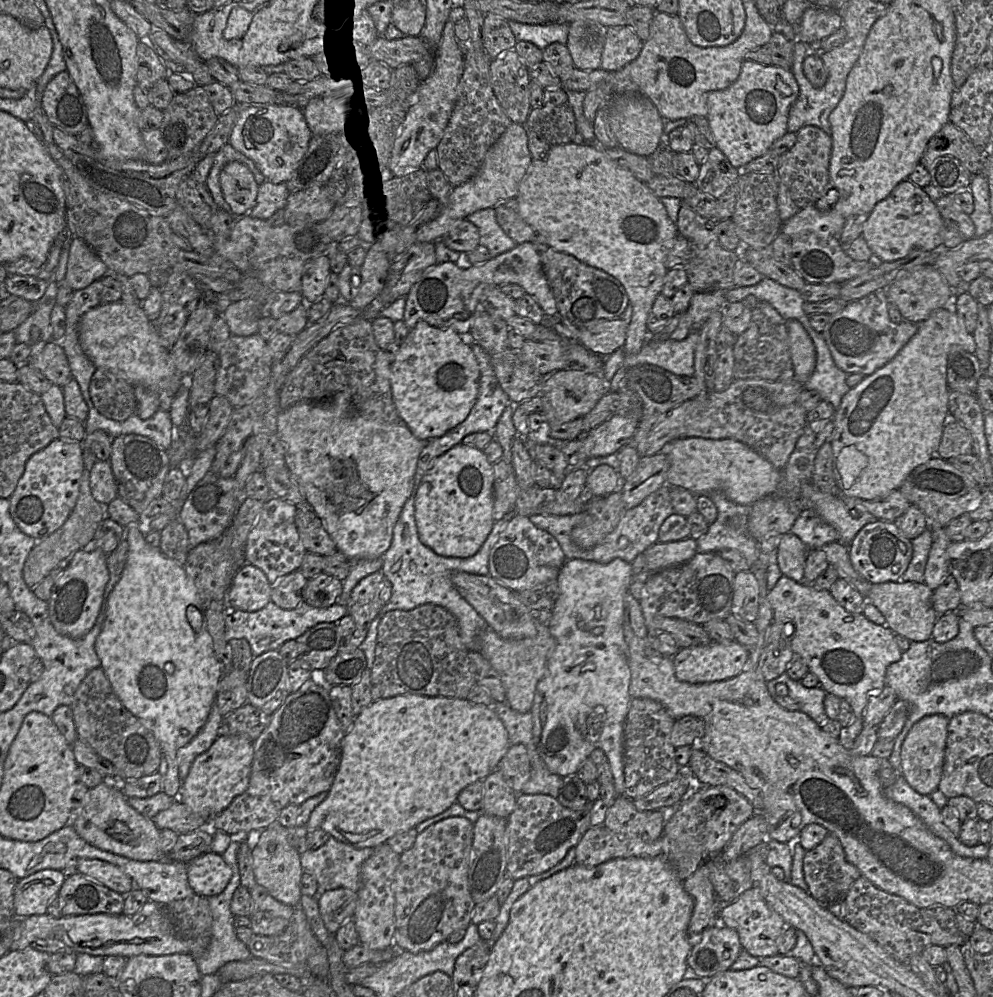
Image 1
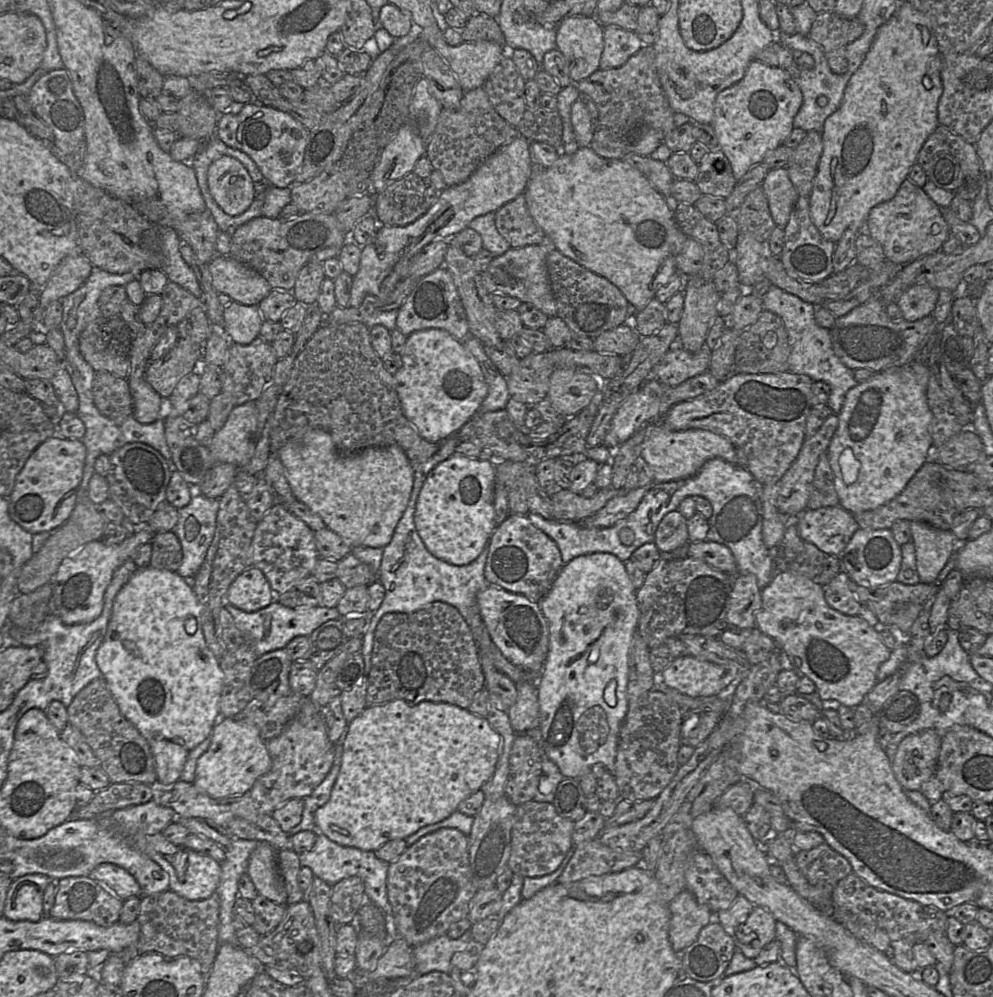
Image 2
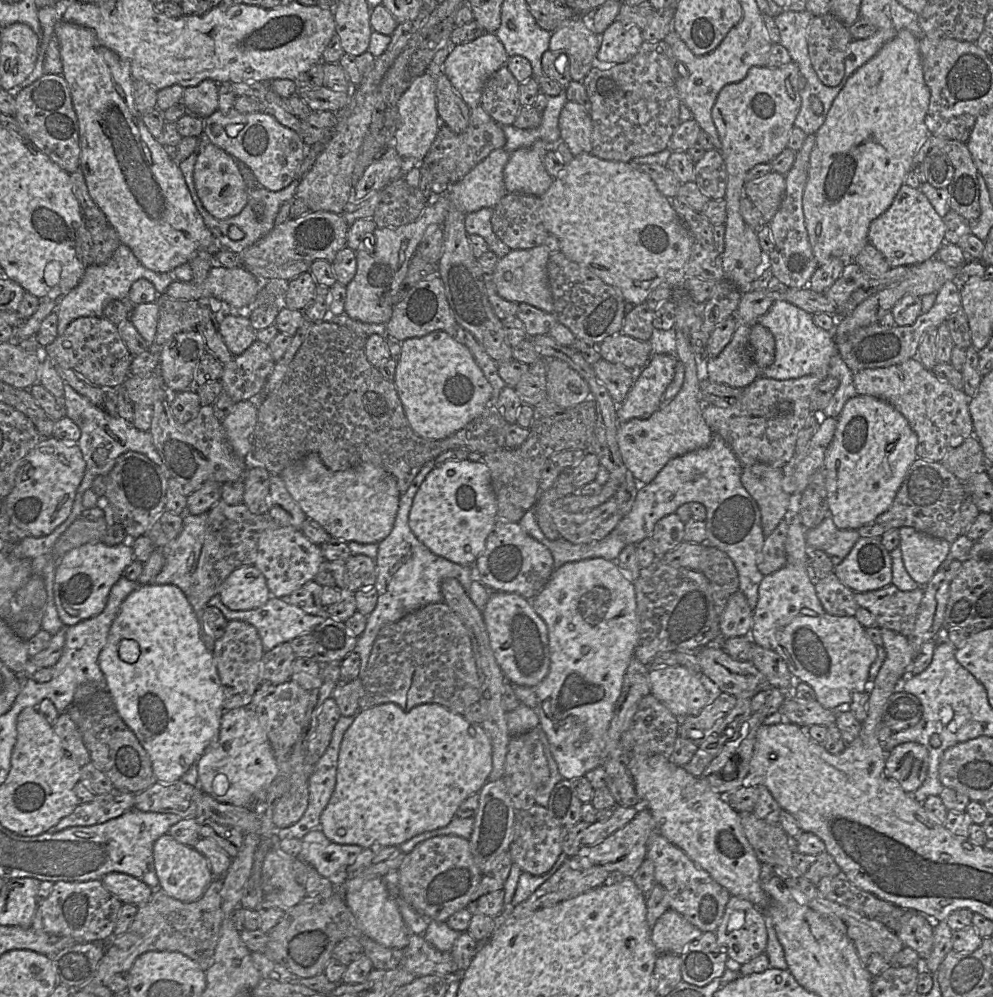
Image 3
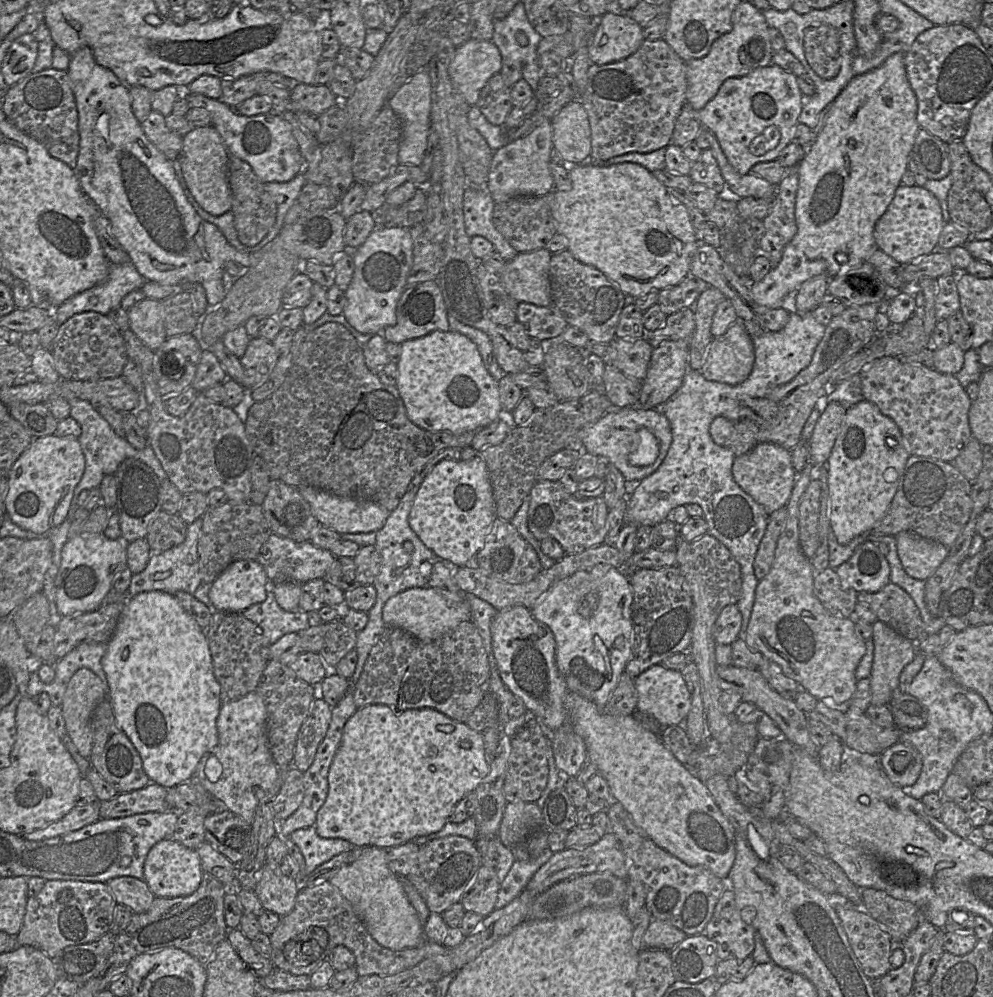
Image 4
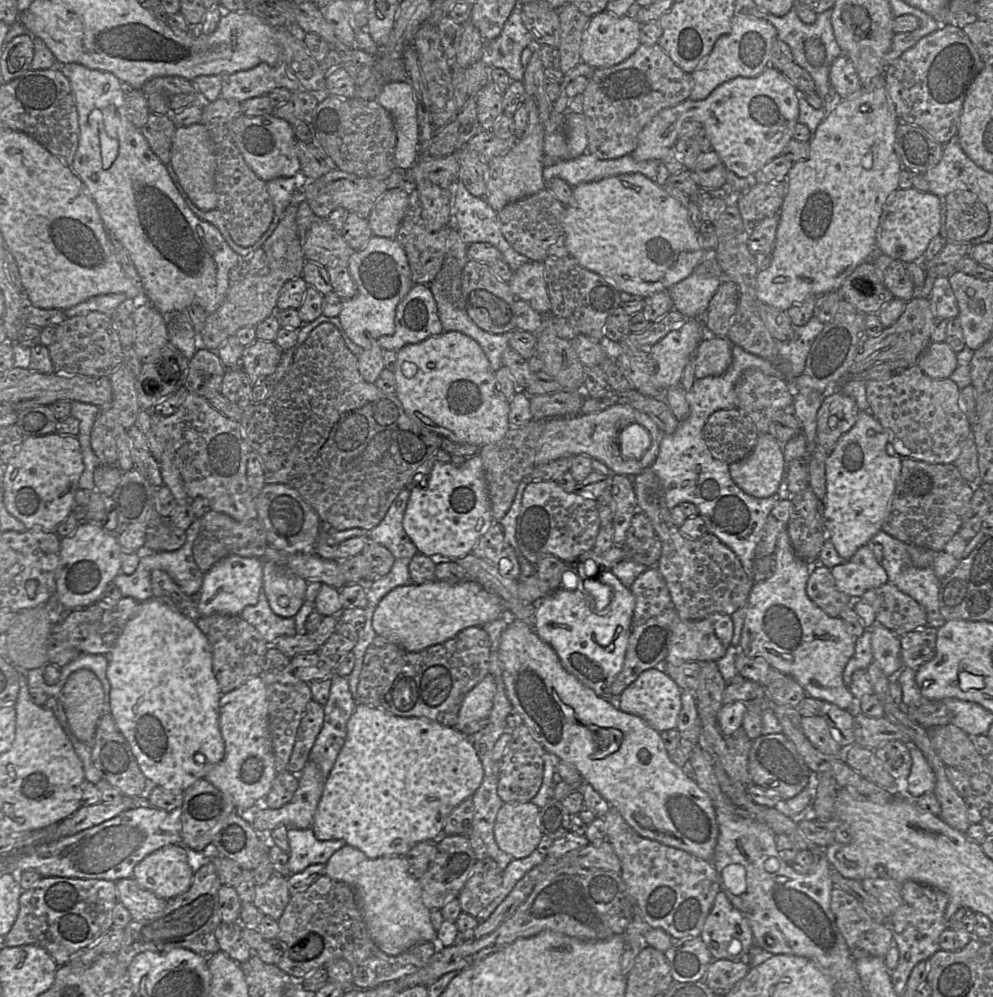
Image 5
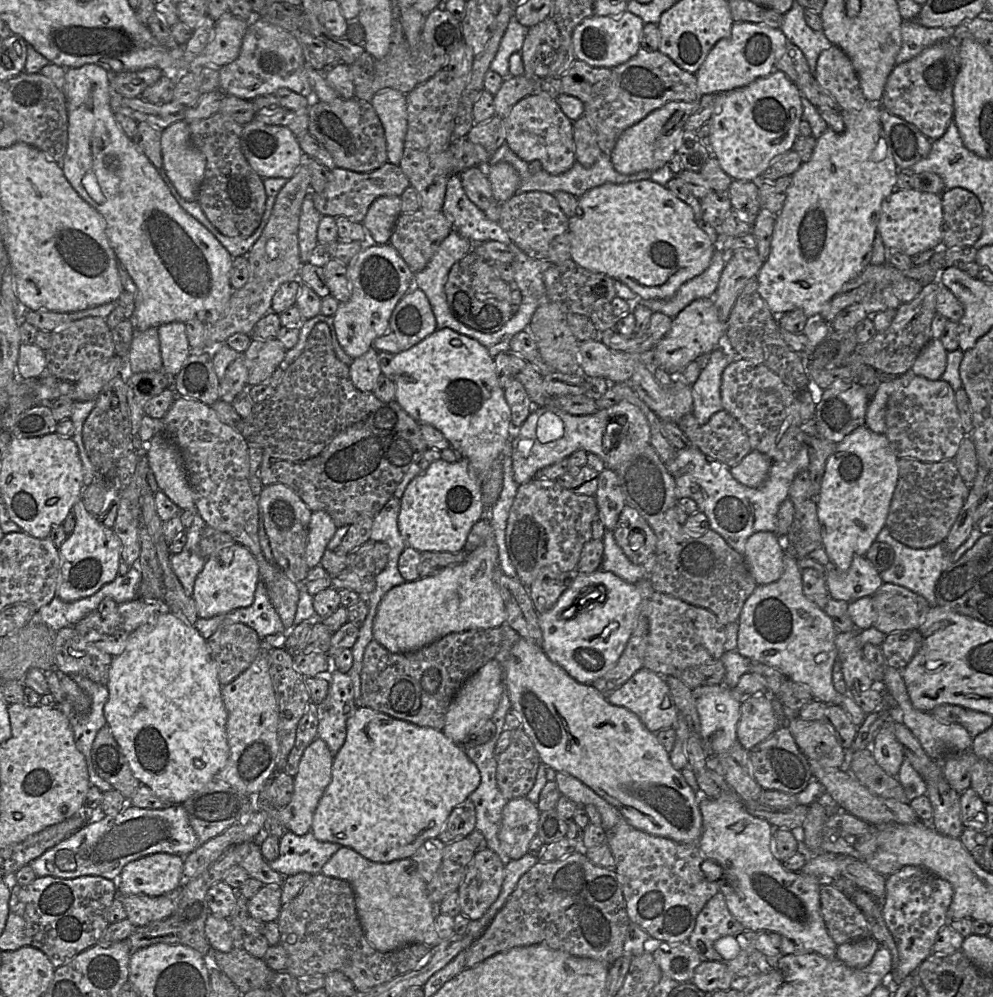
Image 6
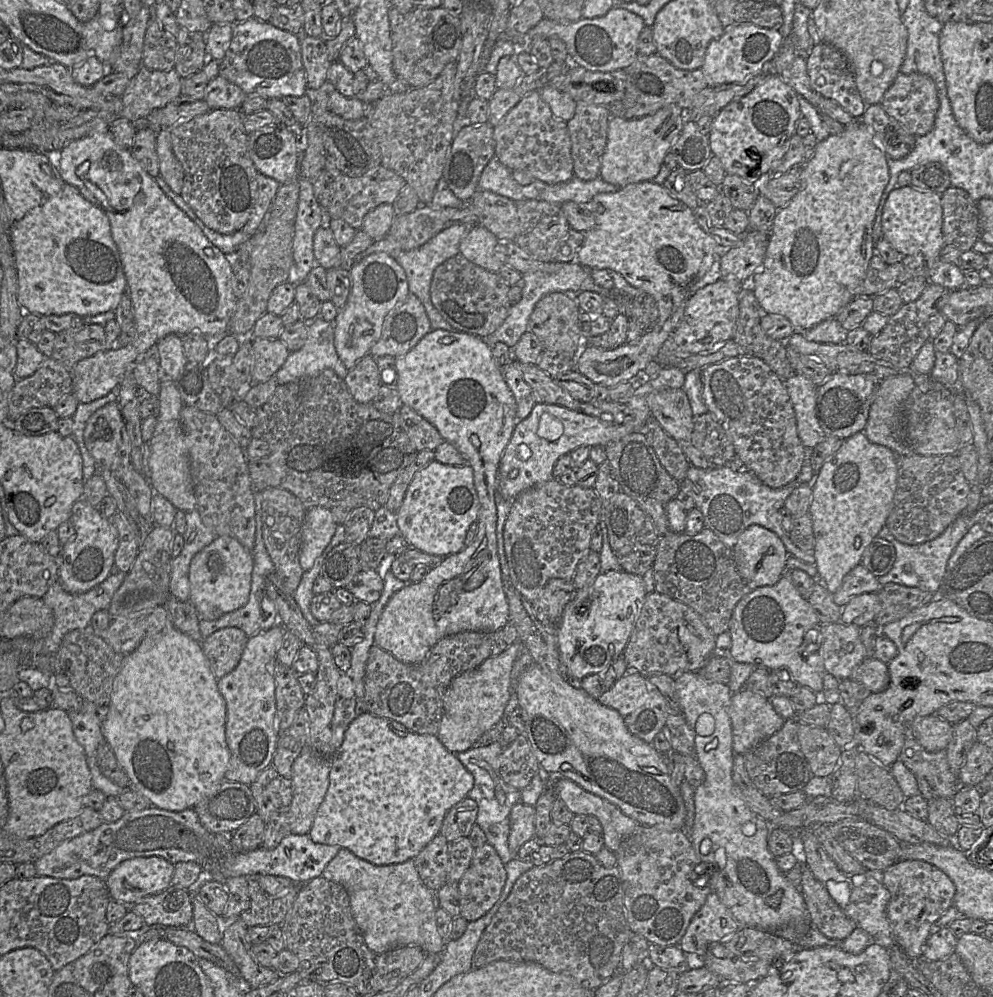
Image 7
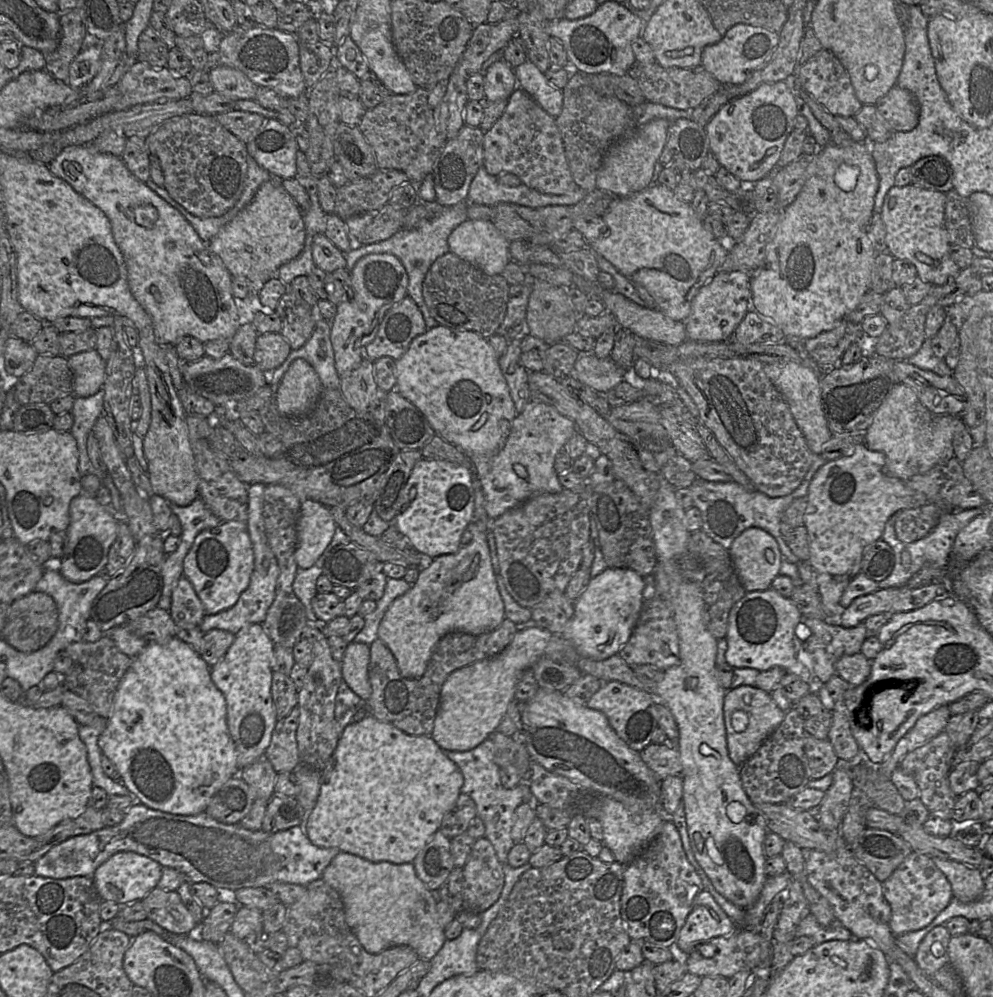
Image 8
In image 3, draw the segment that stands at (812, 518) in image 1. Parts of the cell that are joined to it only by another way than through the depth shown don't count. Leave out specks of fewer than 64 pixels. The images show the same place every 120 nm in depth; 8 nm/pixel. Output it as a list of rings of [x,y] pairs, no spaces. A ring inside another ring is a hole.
[[[830,515],[815,528],[805,530],[805,535],[809,550],[824,551],[834,567],[844,560],[861,537],[857,530],[837,528]]]

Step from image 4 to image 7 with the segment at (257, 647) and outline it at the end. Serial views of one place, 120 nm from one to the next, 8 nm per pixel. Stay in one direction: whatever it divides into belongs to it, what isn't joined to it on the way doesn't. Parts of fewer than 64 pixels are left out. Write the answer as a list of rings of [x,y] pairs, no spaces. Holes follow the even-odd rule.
[[[225,627],[202,640],[203,653],[217,679],[229,674],[237,666],[248,639],[241,629]]]

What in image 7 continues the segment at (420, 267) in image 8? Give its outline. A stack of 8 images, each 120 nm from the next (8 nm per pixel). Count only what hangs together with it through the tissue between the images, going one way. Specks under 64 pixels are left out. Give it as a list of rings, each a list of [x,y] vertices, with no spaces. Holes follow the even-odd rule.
[[[455,223],[449,228],[439,232],[435,237],[430,239],[422,246],[409,251],[402,250],[394,242],[391,242],[387,237],[385,237],[381,240],[374,241],[371,246],[369,246],[365,251],[358,255],[357,260],[361,260],[372,253],[385,252],[391,255],[404,269],[408,282],[409,292],[416,295],[422,302],[429,317],[431,328],[433,330],[444,329],[448,331],[455,331],[434,307],[430,297],[430,286],[435,269],[449,258],[454,257],[460,253],[460,242],[472,225],[474,224]]]

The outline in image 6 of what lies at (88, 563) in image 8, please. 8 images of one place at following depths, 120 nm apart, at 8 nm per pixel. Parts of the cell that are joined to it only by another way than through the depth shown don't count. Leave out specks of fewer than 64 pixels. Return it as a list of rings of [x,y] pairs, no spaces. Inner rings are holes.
[[[79,500],[72,508],[76,517],[74,530],[59,547],[61,568],[56,596],[65,602],[72,602],[96,593],[102,586],[118,575],[121,542],[112,528],[101,524],[89,513]]]

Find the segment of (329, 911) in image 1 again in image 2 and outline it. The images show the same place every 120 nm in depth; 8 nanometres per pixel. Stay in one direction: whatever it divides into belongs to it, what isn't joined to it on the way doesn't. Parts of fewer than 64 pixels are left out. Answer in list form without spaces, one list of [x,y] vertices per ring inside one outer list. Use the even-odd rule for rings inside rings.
[[[358,876],[342,879],[332,886],[331,914],[338,925],[351,924],[356,922],[359,909],[366,902],[364,883]]]

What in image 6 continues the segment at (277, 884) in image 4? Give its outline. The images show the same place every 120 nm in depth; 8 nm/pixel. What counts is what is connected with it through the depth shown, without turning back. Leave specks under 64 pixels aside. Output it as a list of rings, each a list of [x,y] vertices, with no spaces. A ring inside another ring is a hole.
[[[263,885],[248,901],[249,916],[262,922],[277,921],[281,910],[281,885]]]

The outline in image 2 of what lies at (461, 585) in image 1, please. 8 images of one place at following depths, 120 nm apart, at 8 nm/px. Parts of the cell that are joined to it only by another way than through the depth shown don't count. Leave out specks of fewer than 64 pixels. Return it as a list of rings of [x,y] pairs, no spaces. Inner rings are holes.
[[[489,584],[477,594],[477,605],[489,636],[502,655],[513,665],[531,674],[540,674],[548,655],[549,630],[539,603]]]

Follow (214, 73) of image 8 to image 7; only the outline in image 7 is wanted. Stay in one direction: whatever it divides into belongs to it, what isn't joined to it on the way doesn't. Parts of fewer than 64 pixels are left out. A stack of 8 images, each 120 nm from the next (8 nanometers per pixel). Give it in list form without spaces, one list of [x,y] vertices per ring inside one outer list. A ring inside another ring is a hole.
[[[218,75],[208,83],[203,100],[211,110],[239,109],[246,97],[240,87]]]

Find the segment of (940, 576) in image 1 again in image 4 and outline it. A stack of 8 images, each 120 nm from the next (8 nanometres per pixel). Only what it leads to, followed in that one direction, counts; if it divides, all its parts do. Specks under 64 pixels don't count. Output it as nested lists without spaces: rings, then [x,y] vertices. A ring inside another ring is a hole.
[[[902,531],[894,537],[903,569],[912,578],[926,581],[948,557],[949,548],[913,532]]]

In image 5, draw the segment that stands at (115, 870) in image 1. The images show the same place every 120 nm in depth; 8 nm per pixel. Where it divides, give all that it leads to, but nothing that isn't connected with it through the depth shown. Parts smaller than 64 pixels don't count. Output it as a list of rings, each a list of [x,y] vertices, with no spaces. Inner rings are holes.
[[[123,878],[115,882],[118,900],[136,921],[156,918],[167,906],[167,900],[158,897],[140,886],[132,878]]]

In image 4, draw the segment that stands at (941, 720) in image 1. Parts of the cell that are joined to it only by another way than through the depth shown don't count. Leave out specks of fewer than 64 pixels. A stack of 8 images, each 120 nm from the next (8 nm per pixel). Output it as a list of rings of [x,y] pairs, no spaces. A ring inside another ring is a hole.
[[[897,742],[878,756],[880,767],[899,787],[912,786],[922,769],[921,754],[909,744]]]

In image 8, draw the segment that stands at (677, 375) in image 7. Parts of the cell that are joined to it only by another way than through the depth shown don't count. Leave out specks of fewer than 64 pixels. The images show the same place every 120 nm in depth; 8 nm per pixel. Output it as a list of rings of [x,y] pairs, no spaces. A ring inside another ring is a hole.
[[[531,400],[511,422],[510,433],[499,451],[494,455],[467,455],[472,463],[473,474],[481,484],[485,497],[485,510],[489,519],[500,517],[507,510],[522,504],[534,495],[561,492],[564,488],[559,483],[558,474],[554,470],[554,462],[556,456],[563,451],[566,442],[576,432],[578,429],[575,423],[560,414],[555,407]]]

